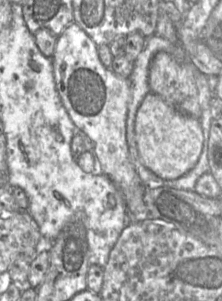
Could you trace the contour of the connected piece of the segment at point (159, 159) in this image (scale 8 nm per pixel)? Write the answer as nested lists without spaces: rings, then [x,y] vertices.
[[[149,92],[137,110],[135,139],[144,166],[161,179],[172,180],[185,175],[197,164],[204,136],[200,119],[178,111],[158,94]]]

